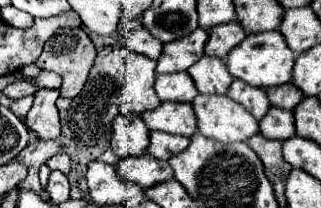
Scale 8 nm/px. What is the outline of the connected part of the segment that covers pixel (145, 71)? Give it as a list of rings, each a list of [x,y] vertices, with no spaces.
[[[126,52],[124,56],[124,92],[126,102],[120,104],[124,114],[140,116],[146,110],[154,110],[160,104],[160,98],[154,92],[156,80],[156,60],[150,60],[136,52]]]

